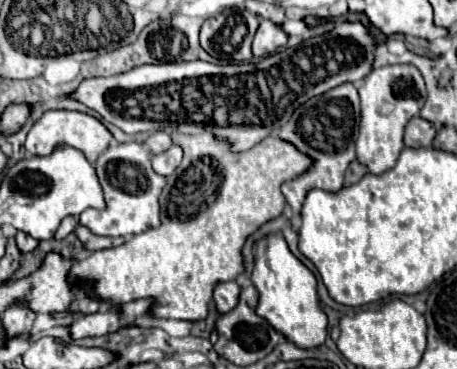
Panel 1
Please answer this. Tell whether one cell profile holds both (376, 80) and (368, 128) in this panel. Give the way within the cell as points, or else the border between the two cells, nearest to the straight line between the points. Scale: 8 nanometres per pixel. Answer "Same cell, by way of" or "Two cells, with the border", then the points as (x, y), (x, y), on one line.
Same cell, by way of (372, 104)

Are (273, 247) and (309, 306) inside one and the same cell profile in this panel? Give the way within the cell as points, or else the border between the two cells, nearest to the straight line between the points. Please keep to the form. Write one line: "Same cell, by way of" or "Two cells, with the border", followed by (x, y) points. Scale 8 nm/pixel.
Same cell, by way of (297, 284)

